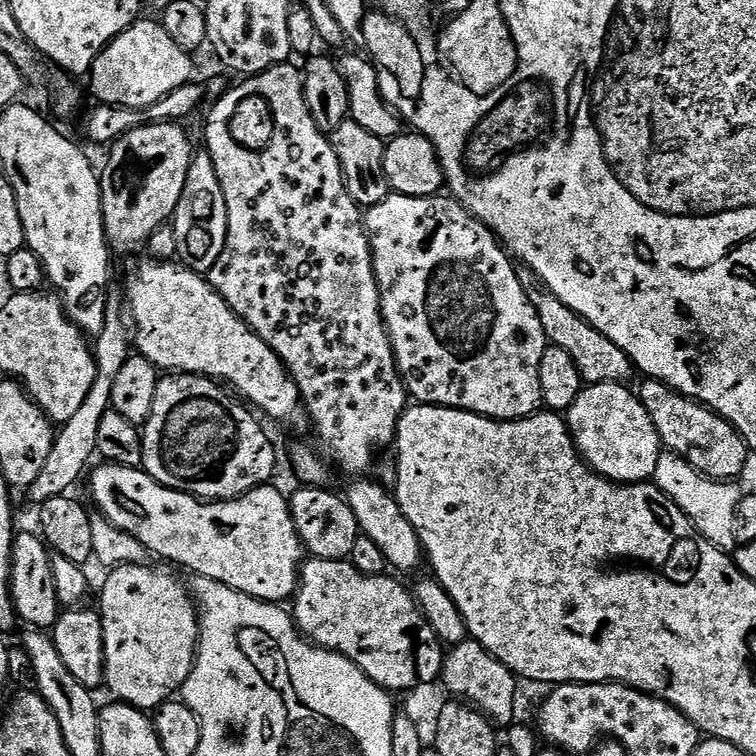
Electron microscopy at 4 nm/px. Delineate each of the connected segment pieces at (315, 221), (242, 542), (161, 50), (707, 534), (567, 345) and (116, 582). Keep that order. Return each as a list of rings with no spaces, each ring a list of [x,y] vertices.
[[[285,62],[283,64],[275,64],[273,68],[266,69],[265,72],[259,72],[256,76],[249,76],[239,81],[241,84],[229,87],[228,91],[223,96],[215,101],[216,104],[208,112],[208,121],[204,124],[204,140],[208,156],[214,162],[214,170],[218,174],[218,182],[222,186],[222,198],[226,198],[226,218],[228,219],[228,233],[226,234],[226,246],[222,250],[222,254],[218,258],[218,262],[214,262],[214,266],[206,274],[206,279],[212,285],[212,289],[226,301],[230,306],[230,310],[234,310],[234,314],[238,314],[238,318],[243,320],[251,332],[256,334],[274,352],[281,363],[284,364],[285,371],[288,372],[293,383],[296,384],[296,389],[300,394],[300,403],[303,411],[308,412],[308,416],[312,419],[312,424],[316,427],[316,432],[320,435],[322,443],[328,447],[330,455],[336,459],[336,464],[344,472],[349,472],[352,478],[359,477],[372,464],[372,455],[375,454],[379,448],[384,448],[393,443],[396,434],[396,423],[400,421],[400,415],[403,414],[406,407],[406,389],[403,381],[400,379],[396,371],[396,360],[392,357],[392,344],[388,341],[388,331],[384,328],[384,319],[380,317],[380,288],[376,284],[376,273],[372,270],[372,248],[368,245],[368,234],[364,230],[364,221],[362,219],[361,209],[350,198],[350,194],[344,185],[344,175],[340,170],[340,163],[338,156],[334,154],[332,149],[331,139],[325,133],[321,132],[320,127],[314,122],[314,118],[310,114],[310,110],[306,106],[306,98],[304,97],[304,77],[299,67],[295,68],[292,62]]]
[[[107,462],[99,465],[101,468],[93,467],[92,474],[92,500],[96,503],[95,511],[104,519],[109,520],[118,530],[130,534],[138,541],[141,549],[153,552],[156,556],[161,556],[164,560],[169,560],[172,564],[181,564],[184,568],[189,568],[192,574],[196,576],[205,576],[207,580],[222,582],[222,586],[230,586],[242,594],[252,596],[255,600],[265,602],[284,602],[289,599],[296,591],[296,582],[300,574],[300,565],[306,556],[306,549],[300,543],[300,536],[296,533],[296,527],[292,522],[292,512],[290,509],[290,500],[287,495],[283,496],[278,489],[273,486],[261,486],[242,494],[233,500],[217,500],[215,502],[201,502],[197,497],[189,496],[187,492],[179,492],[173,488],[167,488],[158,483],[149,472],[144,471],[143,467],[127,468]]]
[[[144,19],[113,38],[92,63],[92,92],[101,105],[143,110],[193,79],[193,57],[166,34],[163,23]]]
[[[661,451],[658,466],[652,475],[656,487],[662,490],[686,514],[686,518],[696,527],[703,539],[709,540],[715,548],[731,553],[737,547],[734,538],[734,513],[742,495],[739,483],[726,480],[713,480],[673,452]]]
[[[521,271],[520,281],[530,306],[534,306],[538,314],[538,322],[542,324],[545,341],[553,348],[566,350],[566,354],[574,358],[574,366],[578,366],[578,374],[585,385],[618,384],[628,382],[628,379],[634,376],[634,365],[627,354],[618,346],[614,346],[614,342],[610,342],[598,330],[594,330],[594,326],[586,323],[581,316],[574,314],[574,310],[567,308],[553,292],[541,284],[532,271]]]
[[[140,562],[121,564],[107,573],[100,592],[98,611],[104,631],[102,680],[122,704],[141,710],[155,710],[181,691],[192,672],[198,639],[198,613],[189,589],[156,568],[143,568]]]

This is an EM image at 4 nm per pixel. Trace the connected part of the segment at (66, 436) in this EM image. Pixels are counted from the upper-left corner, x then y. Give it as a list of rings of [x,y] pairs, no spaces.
[[[115,310],[109,311],[108,317],[104,320],[104,329],[94,340],[94,355],[96,358],[96,381],[86,398],[82,401],[70,422],[59,425],[52,441],[52,449],[46,457],[38,478],[26,490],[26,496],[39,506],[49,501],[50,498],[58,497],[69,493],[70,489],[83,474],[89,465],[93,463],[96,456],[96,443],[98,442],[98,422],[102,422],[102,414],[106,414],[112,407],[111,387],[114,386],[114,378],[118,370],[122,369],[124,363],[130,357],[130,332],[124,329],[120,316]]]

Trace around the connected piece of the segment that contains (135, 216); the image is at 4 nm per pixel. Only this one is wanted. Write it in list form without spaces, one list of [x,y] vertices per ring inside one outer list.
[[[165,122],[162,124],[140,124],[134,130],[130,130],[125,136],[120,136],[115,142],[107,149],[108,161],[104,164],[104,172],[99,173],[100,177],[100,201],[102,202],[102,214],[104,215],[104,234],[108,238],[108,242],[113,253],[116,252],[136,252],[147,245],[148,239],[154,234],[156,228],[171,221],[174,210],[178,206],[178,198],[182,196],[182,186],[186,182],[186,174],[189,170],[189,163],[192,161],[194,155],[194,147],[184,137],[184,132],[180,129],[181,125],[176,122]]]

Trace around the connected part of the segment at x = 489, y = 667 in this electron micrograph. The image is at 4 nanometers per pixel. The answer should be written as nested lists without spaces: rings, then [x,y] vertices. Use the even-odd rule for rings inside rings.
[[[469,638],[447,649],[442,671],[443,680],[445,690],[452,695],[449,697],[483,712],[493,725],[508,726],[513,723],[518,677],[498,658],[491,656],[476,640]]]

